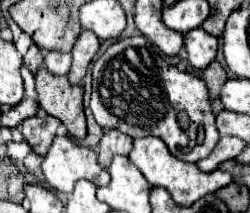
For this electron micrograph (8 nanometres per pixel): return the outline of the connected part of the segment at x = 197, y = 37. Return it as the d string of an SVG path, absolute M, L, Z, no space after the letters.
M193 29L185 35L187 61L193 69L205 69L217 55L219 41L213 35L207 35L203 29Z

